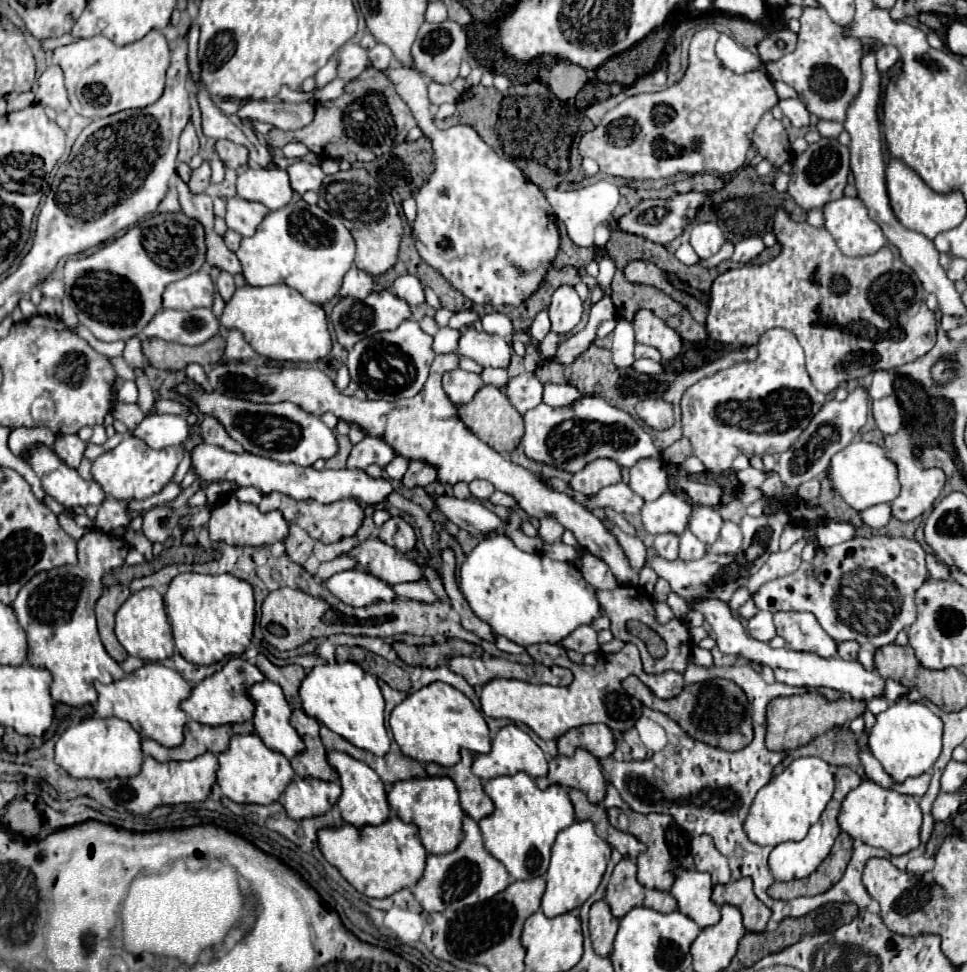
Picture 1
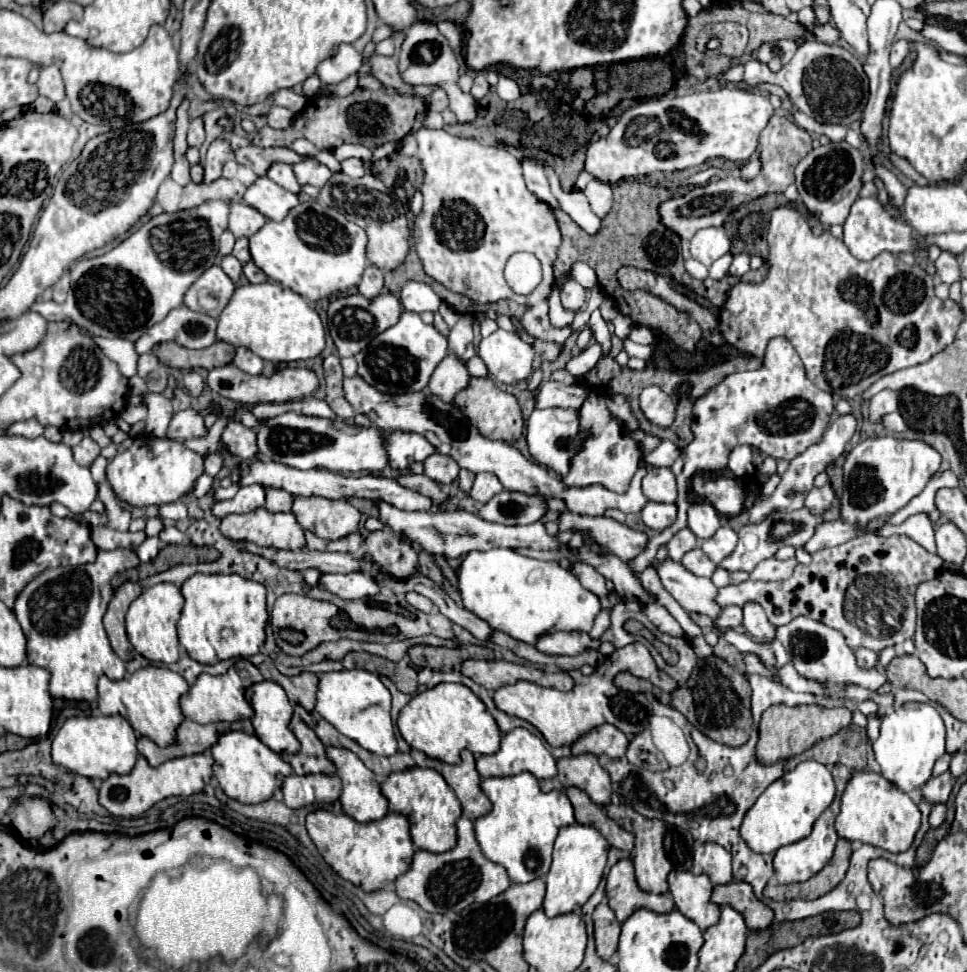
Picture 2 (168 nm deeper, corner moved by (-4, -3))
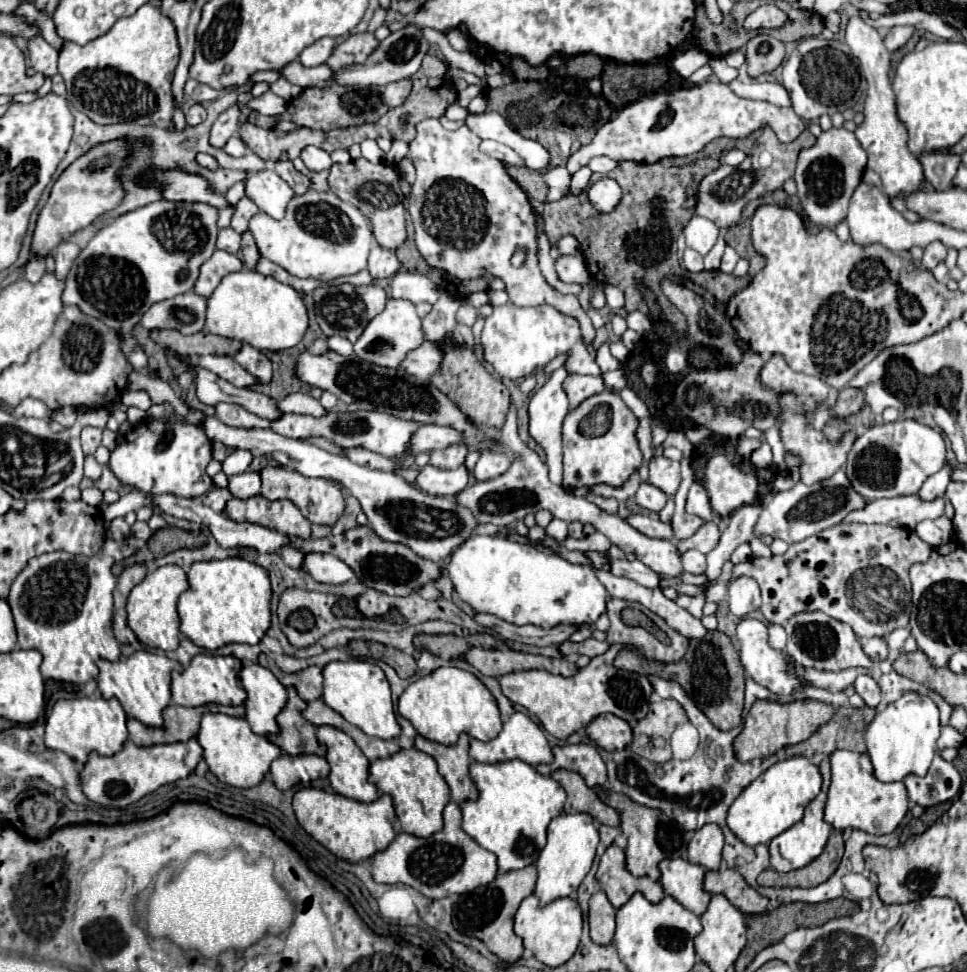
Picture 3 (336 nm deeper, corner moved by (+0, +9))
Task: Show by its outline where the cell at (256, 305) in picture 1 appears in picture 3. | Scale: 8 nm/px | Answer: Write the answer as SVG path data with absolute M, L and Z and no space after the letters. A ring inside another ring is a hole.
M243 268L241 272L227 274L207 300L205 328L211 334L235 338L257 350L277 352L293 348L303 340L309 328L309 314L295 288L277 282L273 276L263 276L255 270Z

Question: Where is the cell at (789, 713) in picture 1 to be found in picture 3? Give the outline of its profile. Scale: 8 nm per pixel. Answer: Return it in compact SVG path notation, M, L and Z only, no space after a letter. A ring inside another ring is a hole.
M757 700L745 718L743 732L735 738L735 756L741 762L767 758L785 746L807 740L819 726L827 724L833 718L833 714L835 714L835 708L819 700L795 700L787 704L779 704L771 700Z

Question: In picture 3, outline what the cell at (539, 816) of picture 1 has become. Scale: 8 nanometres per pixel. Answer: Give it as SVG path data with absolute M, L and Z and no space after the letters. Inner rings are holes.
M507 760L499 764L473 762L471 778L479 790L475 802L463 802L463 830L485 850L497 856L499 872L519 870L535 864L545 848L549 822L563 812L565 794L551 776L541 776L523 760Z

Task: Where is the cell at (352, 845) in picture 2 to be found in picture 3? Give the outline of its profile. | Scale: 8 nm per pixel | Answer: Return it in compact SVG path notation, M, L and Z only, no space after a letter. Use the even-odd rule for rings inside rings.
M303 788L293 796L293 808L297 814L297 822L309 836L313 836L337 858L353 864L369 860L371 854L385 850L391 844L391 838L395 838L397 834L393 828L395 822L393 798L387 794L381 794L371 804L363 804L349 800L341 794L327 794L325 790Z

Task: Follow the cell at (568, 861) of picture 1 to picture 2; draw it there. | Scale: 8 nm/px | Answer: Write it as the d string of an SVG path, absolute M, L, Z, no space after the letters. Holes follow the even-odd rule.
M571 824L559 830L555 848L553 848L551 870L545 878L547 894L545 894L543 910L549 918L573 912L589 900L589 896L597 890L603 878L603 868L607 864L607 852L609 852L609 842L593 826Z

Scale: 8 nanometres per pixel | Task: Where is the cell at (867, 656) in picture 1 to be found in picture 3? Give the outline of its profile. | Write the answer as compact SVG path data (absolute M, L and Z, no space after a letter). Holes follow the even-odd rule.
M899 628L899 630L893 630L893 632L885 638L885 642L887 642L889 650L901 650L901 648L903 648L903 642L907 640L907 636L909 636L909 630L907 630L907 628Z

